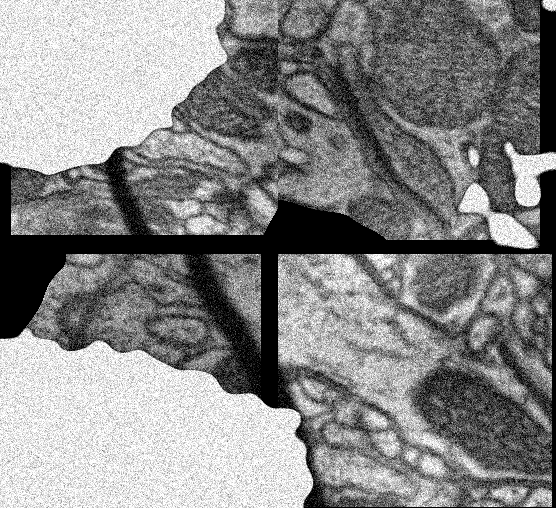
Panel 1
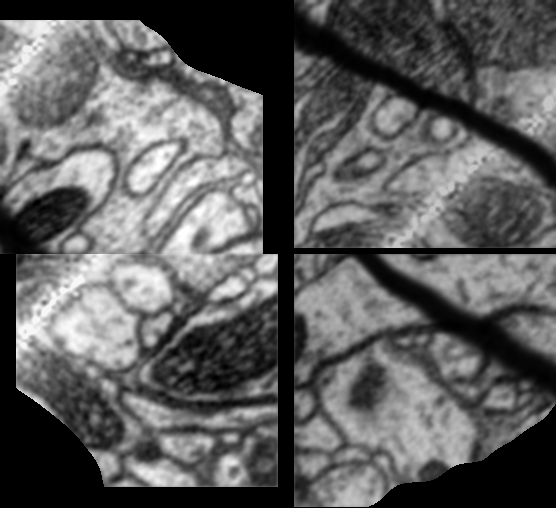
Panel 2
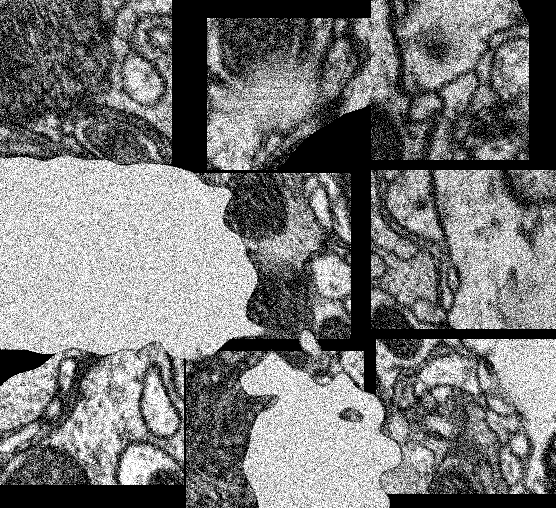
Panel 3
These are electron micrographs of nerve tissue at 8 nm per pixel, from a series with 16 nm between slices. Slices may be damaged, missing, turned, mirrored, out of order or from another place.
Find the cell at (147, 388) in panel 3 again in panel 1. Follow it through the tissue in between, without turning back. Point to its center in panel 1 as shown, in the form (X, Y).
(192, 331)

